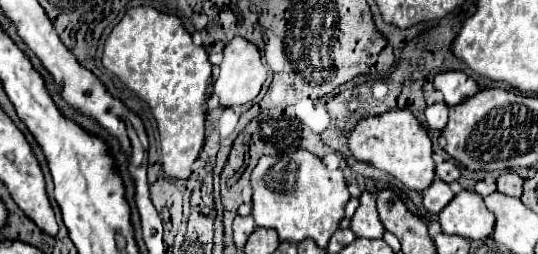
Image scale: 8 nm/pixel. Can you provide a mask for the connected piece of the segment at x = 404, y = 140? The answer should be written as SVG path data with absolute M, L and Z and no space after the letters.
M391 109L381 115L363 117L355 123L351 131L345 133L347 149L351 155L361 161L369 163L375 169L381 169L401 181L405 187L423 191L435 177L435 163L433 163L433 149L427 131L417 123L409 109Z

